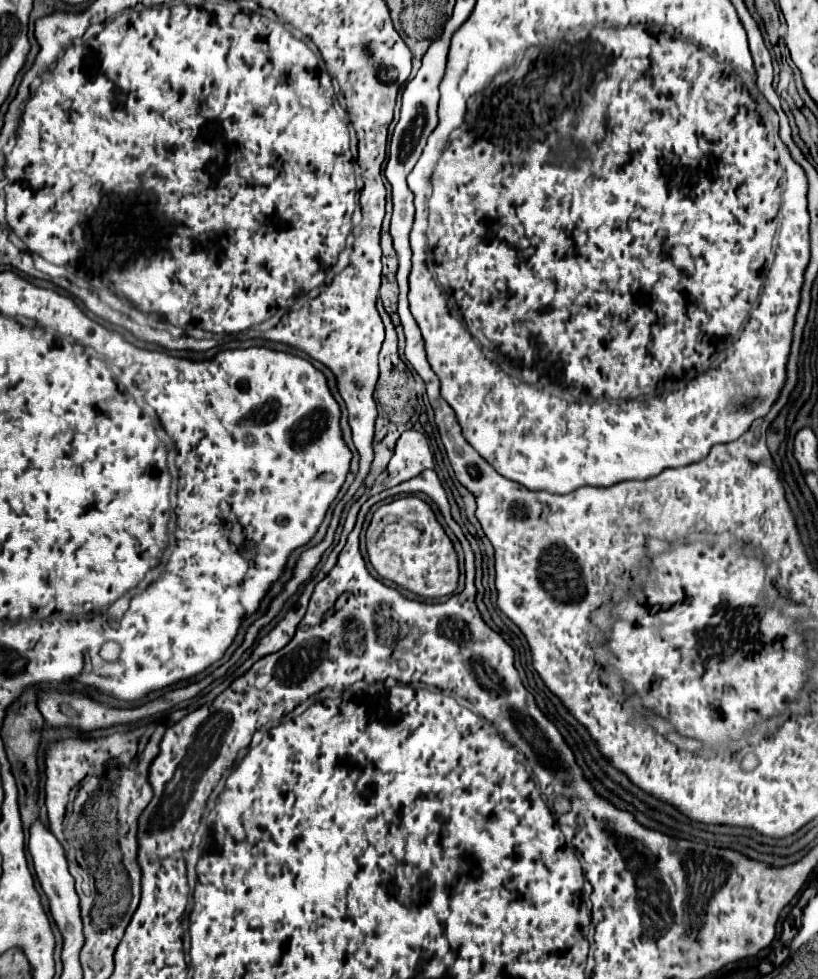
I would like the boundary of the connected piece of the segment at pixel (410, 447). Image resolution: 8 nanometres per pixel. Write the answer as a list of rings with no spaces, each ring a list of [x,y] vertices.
[[[404,431],[396,443],[394,457],[390,459],[386,471],[376,479],[376,485],[394,487],[420,475],[424,469],[434,467],[434,457],[428,439],[420,431]]]

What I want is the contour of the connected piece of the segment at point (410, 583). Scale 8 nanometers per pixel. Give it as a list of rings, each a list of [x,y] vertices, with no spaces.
[[[416,495],[390,501],[374,513],[368,529],[368,559],[380,577],[428,599],[438,599],[456,591],[460,579],[458,553],[426,501]]]

